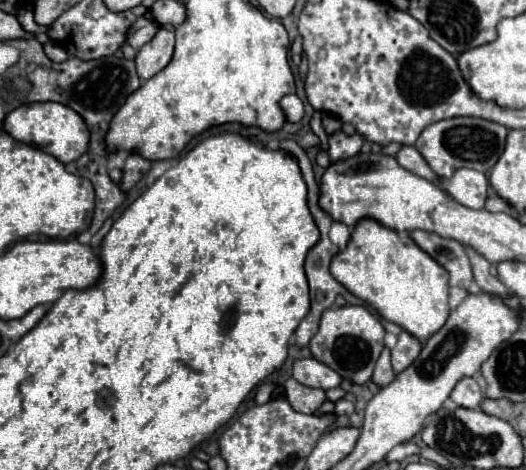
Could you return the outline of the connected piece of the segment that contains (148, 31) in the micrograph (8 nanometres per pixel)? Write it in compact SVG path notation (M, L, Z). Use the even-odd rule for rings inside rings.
M139 17L129 29L127 29L127 43L133 49L141 49L141 45L149 43L157 33L157 23L147 21L145 17Z

